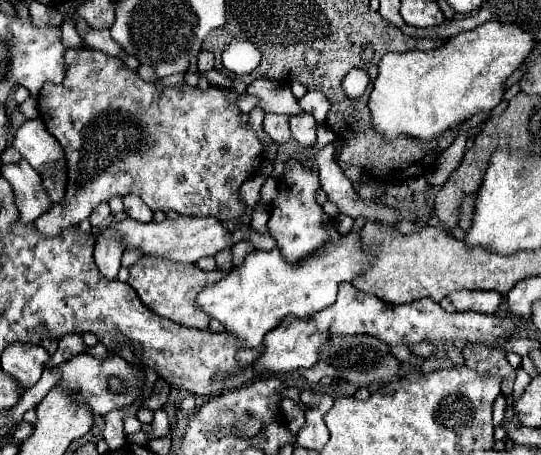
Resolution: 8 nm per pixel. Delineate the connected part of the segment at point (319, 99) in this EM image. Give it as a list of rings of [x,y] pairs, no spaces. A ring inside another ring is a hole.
[[[308,90],[308,94],[298,100],[298,104],[304,112],[310,112],[318,124],[322,124],[326,120],[326,114],[330,110],[328,98],[322,92],[312,92],[312,90]]]

